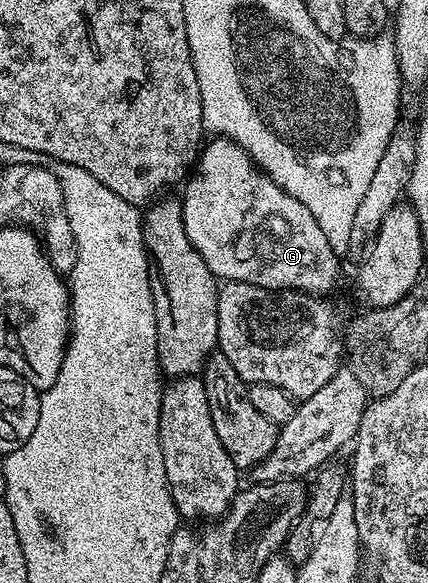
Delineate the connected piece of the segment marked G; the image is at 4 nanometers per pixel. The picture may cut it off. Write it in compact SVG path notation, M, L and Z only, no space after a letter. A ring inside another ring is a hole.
M211 138L208 144L206 141L205 147L200 151L197 163L194 165L186 184L187 189L184 190L183 196L181 195L185 234L189 234L189 242L193 242L193 246L199 251L201 258L205 258L205 266L209 266L211 273L220 281L240 280L246 284L261 286L262 288L294 288L297 292L312 294L327 294L327 291L338 282L340 257L329 246L329 242L325 238L325 230L321 230L321 226L317 226L317 218L313 218L313 214L309 214L309 210L304 204L297 202L297 198L293 198L293 194L281 190L281 186L277 186L277 182L269 179L267 173L251 159L250 154L241 146L234 144L232 140Z

